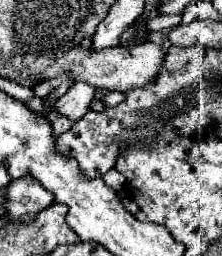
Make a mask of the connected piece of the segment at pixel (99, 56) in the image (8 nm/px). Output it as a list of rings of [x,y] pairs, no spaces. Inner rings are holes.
[[[150,41],[136,45],[132,49],[114,47],[114,49],[100,49],[98,53],[94,53],[94,49],[82,49],[80,45],[76,45],[74,49],[66,51],[66,57],[62,57],[62,61],[54,61],[50,69],[40,77],[40,81],[50,81],[68,73],[76,81],[86,81],[88,85],[94,85],[94,89],[128,91],[150,83],[158,75],[162,61],[164,61],[164,51]]]

